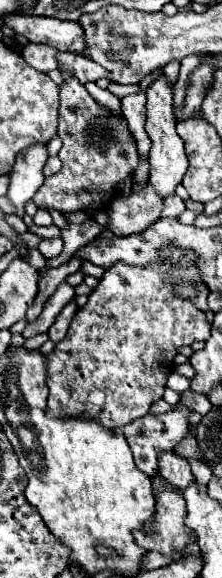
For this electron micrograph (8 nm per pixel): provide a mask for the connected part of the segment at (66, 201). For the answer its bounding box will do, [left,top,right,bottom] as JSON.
[34,73,138,211]

